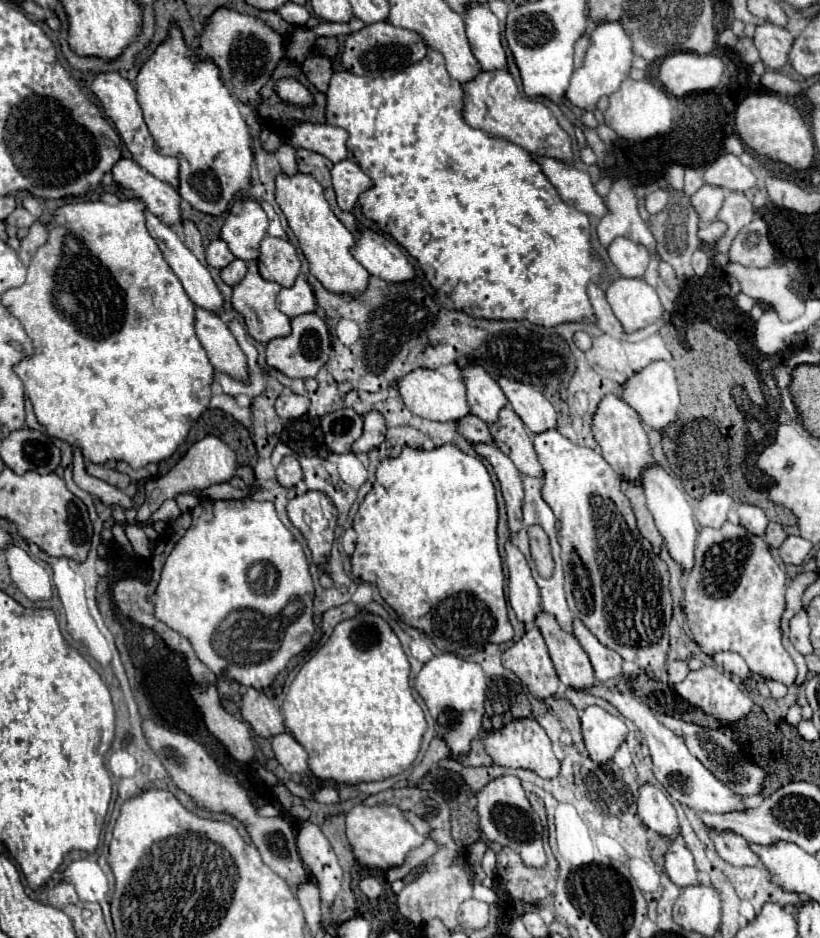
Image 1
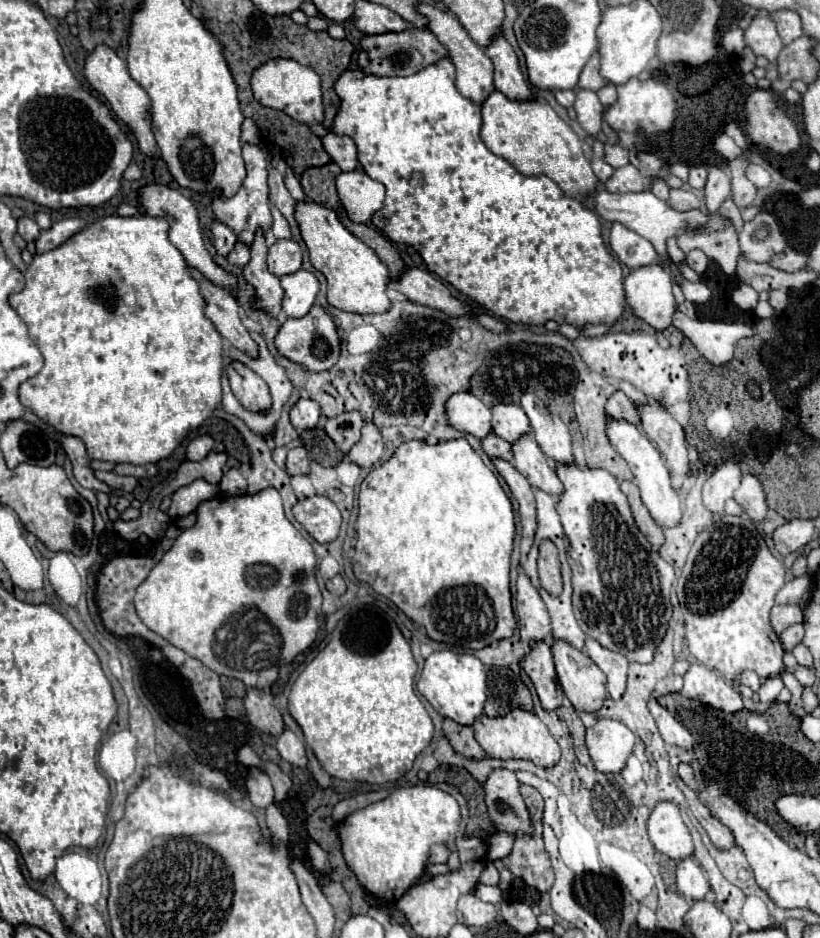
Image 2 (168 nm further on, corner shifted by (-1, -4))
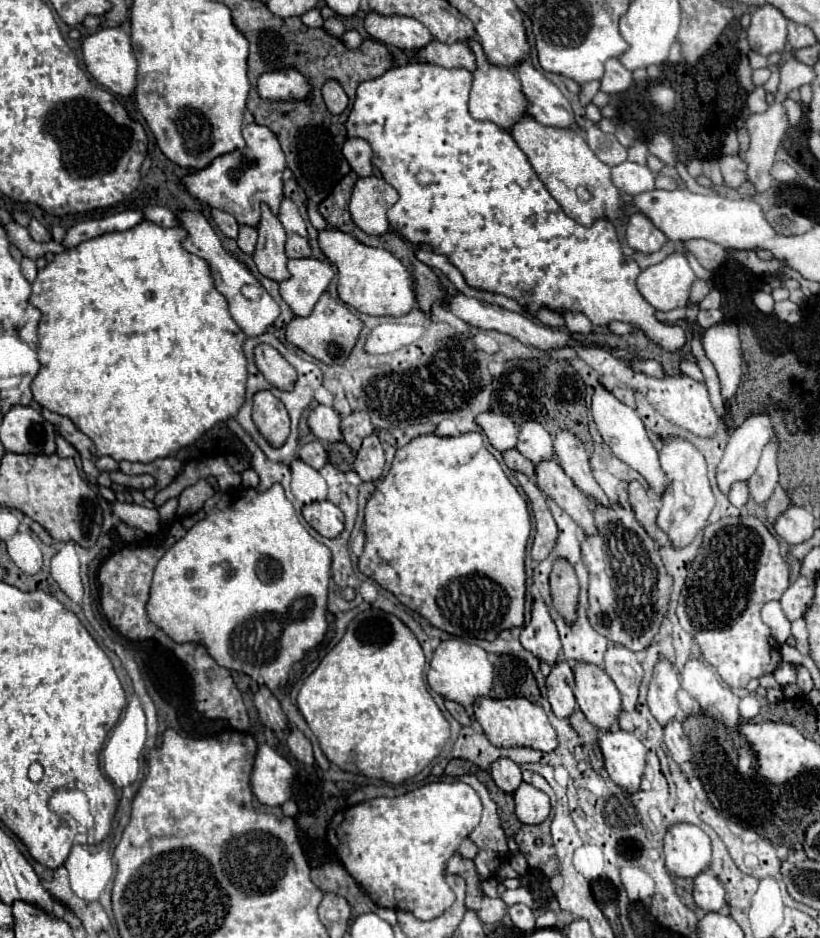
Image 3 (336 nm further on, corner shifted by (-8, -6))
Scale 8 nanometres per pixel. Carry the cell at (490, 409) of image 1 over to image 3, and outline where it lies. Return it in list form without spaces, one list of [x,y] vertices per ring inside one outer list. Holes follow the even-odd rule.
[[[526,422],[520,428],[516,450],[520,454],[524,454],[530,462],[538,464],[538,462],[554,456],[552,436],[538,422]]]

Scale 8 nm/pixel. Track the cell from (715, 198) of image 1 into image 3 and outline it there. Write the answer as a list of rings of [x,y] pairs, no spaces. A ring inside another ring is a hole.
[[[740,154],[722,156],[720,168],[722,168],[724,184],[728,188],[738,188],[742,182],[746,182],[746,160]]]

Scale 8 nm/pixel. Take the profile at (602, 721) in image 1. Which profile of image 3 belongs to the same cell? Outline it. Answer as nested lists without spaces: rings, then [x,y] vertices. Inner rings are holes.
[[[624,730],[602,732],[598,744],[612,782],[628,792],[638,792],[646,766],[644,744],[634,734]]]

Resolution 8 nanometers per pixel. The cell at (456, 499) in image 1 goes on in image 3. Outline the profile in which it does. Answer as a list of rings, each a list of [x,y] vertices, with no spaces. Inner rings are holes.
[[[478,432],[460,436],[422,434],[396,450],[388,476],[378,480],[376,492],[366,504],[366,544],[358,568],[392,592],[404,606],[450,636],[494,640],[502,630],[524,624],[524,556],[530,528],[524,498],[512,486],[498,460],[486,450]]]

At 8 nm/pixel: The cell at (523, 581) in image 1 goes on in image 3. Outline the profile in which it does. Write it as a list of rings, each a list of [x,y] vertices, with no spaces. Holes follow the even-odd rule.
[[[542,600],[534,602],[530,626],[522,628],[520,642],[526,650],[530,650],[534,656],[538,656],[548,666],[554,666],[560,660],[562,644],[558,638],[558,630]]]

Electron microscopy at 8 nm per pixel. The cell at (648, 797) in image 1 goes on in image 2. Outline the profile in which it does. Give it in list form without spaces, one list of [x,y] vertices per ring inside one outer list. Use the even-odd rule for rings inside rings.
[[[663,800],[655,804],[647,820],[647,830],[655,850],[667,854],[669,858],[683,860],[693,854],[691,834],[673,802]]]

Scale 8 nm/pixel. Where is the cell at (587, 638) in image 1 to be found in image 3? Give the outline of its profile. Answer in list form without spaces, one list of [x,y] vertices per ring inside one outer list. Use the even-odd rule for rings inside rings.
[[[618,644],[610,646],[604,658],[604,670],[622,694],[622,708],[626,712],[632,712],[636,708],[638,686],[642,682],[642,666],[636,660],[634,652]]]

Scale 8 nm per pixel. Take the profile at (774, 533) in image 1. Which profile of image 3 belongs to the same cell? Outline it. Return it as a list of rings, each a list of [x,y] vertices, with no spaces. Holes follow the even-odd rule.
[[[778,484],[776,486],[776,490],[772,492],[772,496],[768,498],[768,502],[766,502],[766,510],[768,510],[768,522],[770,524],[774,524],[776,522],[776,518],[786,510],[790,506],[790,498],[788,498],[788,494],[786,494],[786,490]]]

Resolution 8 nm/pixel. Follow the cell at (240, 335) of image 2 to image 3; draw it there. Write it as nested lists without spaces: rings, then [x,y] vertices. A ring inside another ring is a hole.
[[[260,344],[254,350],[256,356],[256,366],[258,370],[264,374],[264,378],[278,390],[292,390],[294,382],[296,382],[296,370],[292,364],[288,364],[284,360],[284,356],[268,346],[268,344]]]

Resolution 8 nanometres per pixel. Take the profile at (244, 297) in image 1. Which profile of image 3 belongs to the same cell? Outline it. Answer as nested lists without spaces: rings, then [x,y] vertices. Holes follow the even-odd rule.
[[[262,204],[262,220],[258,224],[258,244],[252,254],[260,274],[280,282],[286,280],[290,274],[286,270],[288,256],[284,252],[284,242],[286,242],[286,230],[282,222],[278,220],[272,210]]]

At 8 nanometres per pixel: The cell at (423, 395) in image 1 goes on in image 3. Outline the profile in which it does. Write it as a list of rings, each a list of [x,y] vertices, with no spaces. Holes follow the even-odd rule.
[[[486,412],[486,414],[480,414],[476,418],[476,422],[482,426],[482,430],[486,432],[490,444],[496,450],[506,452],[506,450],[516,446],[516,442],[518,442],[518,426],[508,416],[498,416],[494,412]]]

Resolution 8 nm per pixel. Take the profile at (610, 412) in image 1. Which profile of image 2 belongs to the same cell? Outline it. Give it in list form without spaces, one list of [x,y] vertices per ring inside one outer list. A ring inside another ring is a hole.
[[[615,392],[609,398],[609,402],[607,402],[607,418],[611,418],[611,420],[627,420],[631,424],[639,424],[637,406],[623,392]]]

